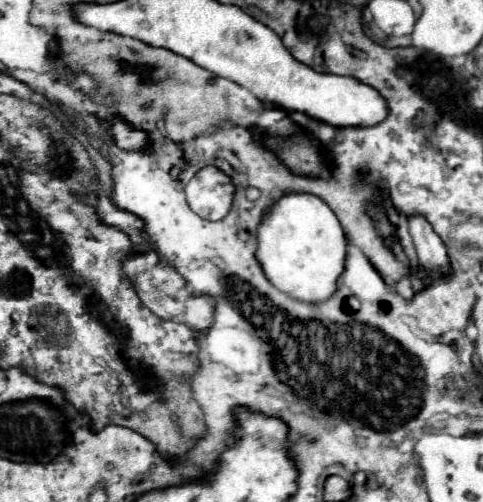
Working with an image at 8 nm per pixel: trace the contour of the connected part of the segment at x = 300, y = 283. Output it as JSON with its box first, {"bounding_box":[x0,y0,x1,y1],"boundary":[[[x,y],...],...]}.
{"bounding_box":[256,193,346,303],"boundary":[[[284,193],[274,201],[262,215],[262,221],[256,231],[256,261],[260,263],[266,279],[282,293],[302,303],[324,303],[328,301],[338,287],[338,277],[344,271],[346,261],[346,237],[344,229],[334,215],[334,211],[312,193]]]}

